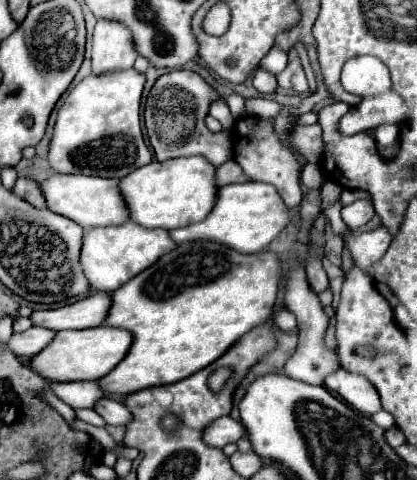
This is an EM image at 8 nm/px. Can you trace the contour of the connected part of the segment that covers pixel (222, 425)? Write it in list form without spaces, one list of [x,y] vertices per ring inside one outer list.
[[[220,417],[204,429],[204,443],[220,449],[228,443],[236,443],[242,435],[244,435],[242,423],[234,421],[232,417]]]

